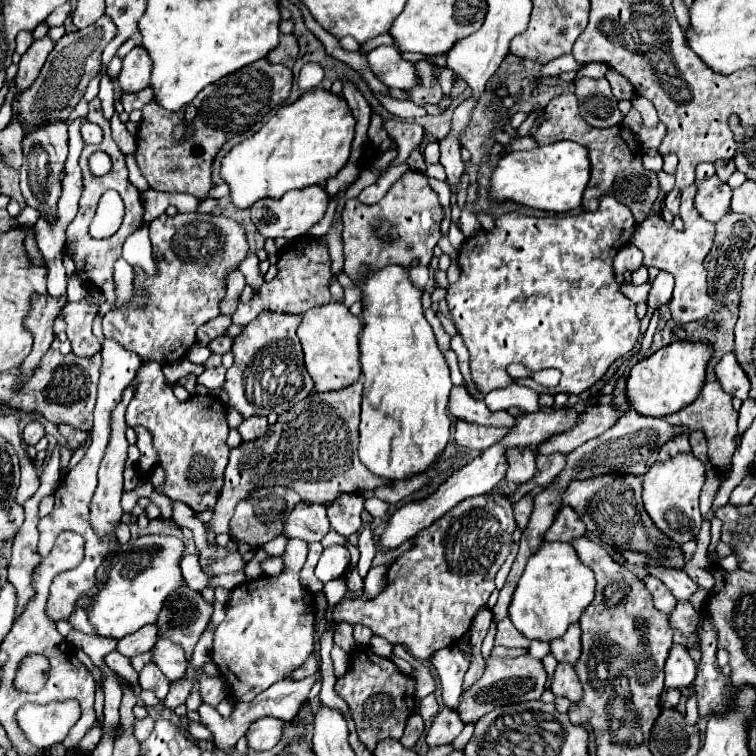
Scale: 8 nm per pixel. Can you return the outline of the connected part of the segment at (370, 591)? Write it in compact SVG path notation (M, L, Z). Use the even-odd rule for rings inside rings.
M385 565L372 567L364 579L364 591L362 597L365 599L375 598L386 584L388 568ZM383 578L383 579L382 579Z

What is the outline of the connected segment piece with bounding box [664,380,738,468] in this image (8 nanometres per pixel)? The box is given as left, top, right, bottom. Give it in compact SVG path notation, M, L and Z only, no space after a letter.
M718 380L706 382L700 396L690 406L684 406L680 412L674 412L672 416L664 416L664 420L672 426L688 426L688 428L704 430L706 440L708 440L708 456L710 456L714 468L722 468L722 466L730 464L732 454L736 450L734 436L736 436L738 412L732 408L732 398L720 388Z

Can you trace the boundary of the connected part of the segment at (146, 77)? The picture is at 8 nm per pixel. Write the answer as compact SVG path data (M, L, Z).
M134 46L122 60L122 72L118 76L118 84L124 92L138 92L150 84L152 64L148 60L148 52L144 48Z

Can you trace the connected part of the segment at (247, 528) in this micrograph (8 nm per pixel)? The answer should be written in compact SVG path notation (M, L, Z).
M282 486L258 488L236 506L236 512L230 520L230 534L238 538L238 542L246 542L252 548L262 548L266 542L282 534L284 516L288 516L288 512L292 512L292 508L298 502L300 502L300 496L296 496L296 492L292 492L290 488L282 488Z

